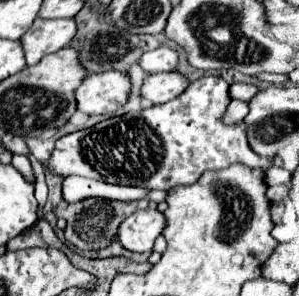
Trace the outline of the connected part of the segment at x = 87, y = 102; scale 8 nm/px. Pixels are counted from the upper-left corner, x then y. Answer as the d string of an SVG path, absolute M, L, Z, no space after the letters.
M117 70L89 74L75 90L77 110L85 114L111 114L127 102L129 78Z

